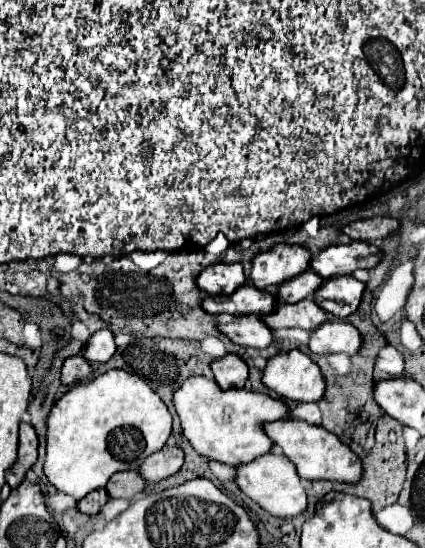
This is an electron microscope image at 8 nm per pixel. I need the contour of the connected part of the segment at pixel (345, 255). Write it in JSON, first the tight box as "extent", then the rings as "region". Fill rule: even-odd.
{"extent":[310,242,382,280],"region":[[[350,242],[350,244],[336,244],[322,250],[318,256],[312,258],[310,268],[322,276],[324,280],[336,276],[348,276],[358,268],[372,270],[380,264],[382,250],[370,242]]]}

